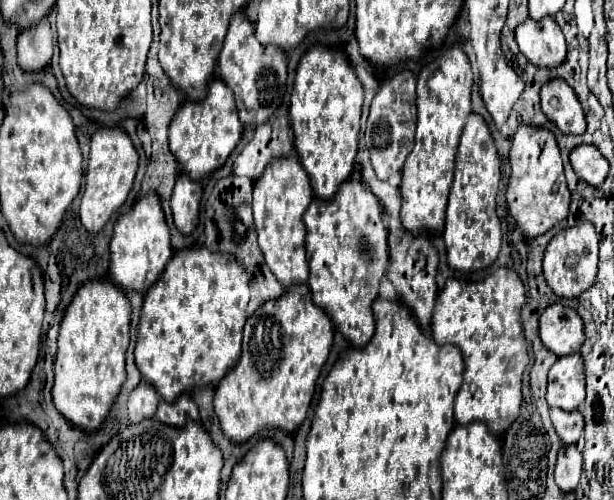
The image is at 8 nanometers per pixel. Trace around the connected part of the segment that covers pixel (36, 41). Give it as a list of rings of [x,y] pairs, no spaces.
[[[47,18],[35,22],[33,26],[29,26],[29,30],[19,32],[17,54],[19,54],[19,66],[23,70],[41,70],[51,62],[53,32]]]

